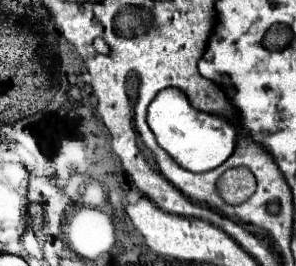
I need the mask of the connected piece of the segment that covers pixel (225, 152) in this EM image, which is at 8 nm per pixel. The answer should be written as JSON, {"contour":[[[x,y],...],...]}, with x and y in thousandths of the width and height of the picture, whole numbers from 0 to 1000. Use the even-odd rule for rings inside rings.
{"contour":[[[507,398],[500,406],[500,474],[527,511],[527,534],[635,647],[703,647],[730,624],[743,624],[757,602],[777,594],[791,571],[791,534],[797,534],[797,489],[777,474],[764,451],[743,436],[703,429],[703,421],[608,421],[588,459],[541,459],[534,451],[534,406]]]}

